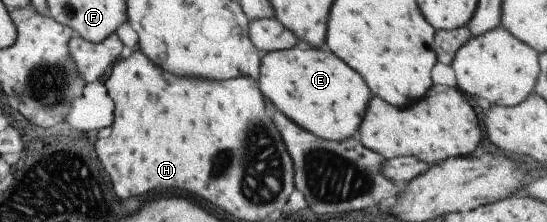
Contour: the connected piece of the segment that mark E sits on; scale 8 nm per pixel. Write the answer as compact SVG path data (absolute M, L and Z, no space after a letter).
M290 47L261 54L256 82L263 97L285 117L329 142L340 142L357 134L359 113L365 111L371 97L363 79L323 47Z

